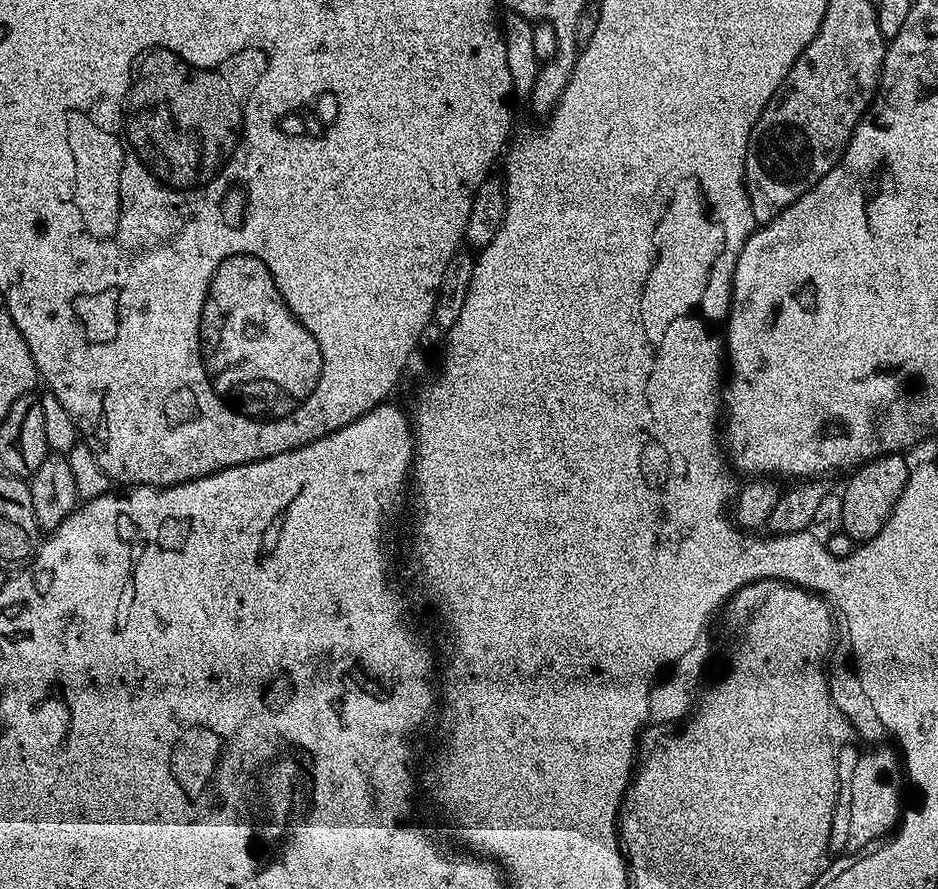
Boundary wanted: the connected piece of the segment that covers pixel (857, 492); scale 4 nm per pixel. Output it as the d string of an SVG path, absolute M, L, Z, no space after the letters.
M900 454L879 456L861 464L847 477L848 485L844 488L844 497L840 500L839 527L850 538L857 542L872 540L886 526L898 498L902 498L902 490L908 481L910 464Z

